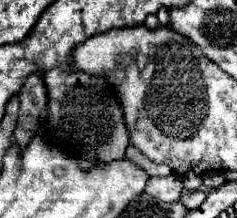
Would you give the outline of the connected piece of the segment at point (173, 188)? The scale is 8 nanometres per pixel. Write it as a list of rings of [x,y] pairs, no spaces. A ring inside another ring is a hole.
[[[175,172],[165,178],[149,178],[145,192],[157,200],[163,202],[175,202],[181,198],[183,192],[183,180]]]

